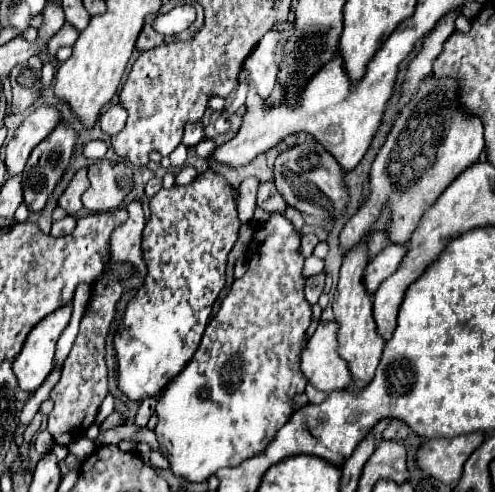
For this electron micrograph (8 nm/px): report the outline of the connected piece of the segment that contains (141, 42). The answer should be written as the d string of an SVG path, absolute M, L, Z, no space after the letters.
M148 19L148 21L146 21L146 27L142 29L142 35L138 37L136 49L138 49L138 51L146 51L146 49L154 49L154 47L158 47L158 45L164 45L164 43L168 43L168 41L170 41L170 39L166 39L164 35L160 35L160 33L154 31L152 19Z

